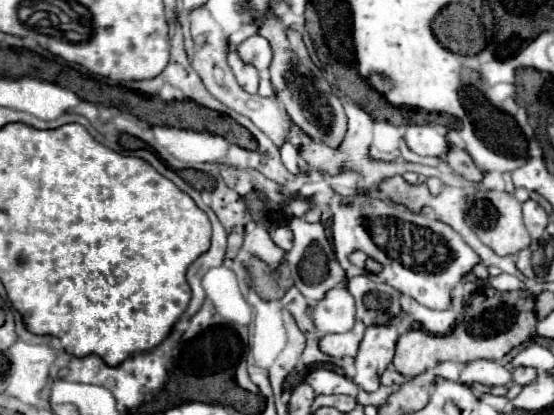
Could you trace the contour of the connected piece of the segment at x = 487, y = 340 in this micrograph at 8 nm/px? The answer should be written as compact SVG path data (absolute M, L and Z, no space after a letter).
M492 287L478 289L466 303L466 319L460 321L450 335L430 335L422 329L410 329L400 335L394 355L394 367L404 377L416 377L426 369L436 367L442 361L468 363L476 359L500 361L510 349L518 347L536 333L534 311L536 295L524 289L496 291Z

